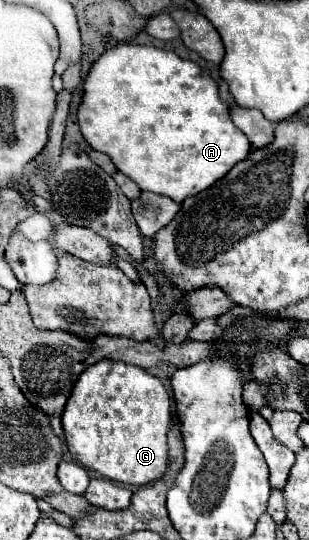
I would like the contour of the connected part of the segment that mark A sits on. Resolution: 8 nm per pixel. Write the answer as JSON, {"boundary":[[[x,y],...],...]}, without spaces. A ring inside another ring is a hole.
{"boundary":[[[119,43],[93,63],[85,79],[83,103],[79,105],[79,127],[85,141],[95,151],[107,153],[117,169],[143,191],[167,195],[177,203],[209,189],[251,153],[251,143],[231,121],[229,105],[221,99],[213,77],[197,63],[181,59],[173,51],[147,45]]]}

